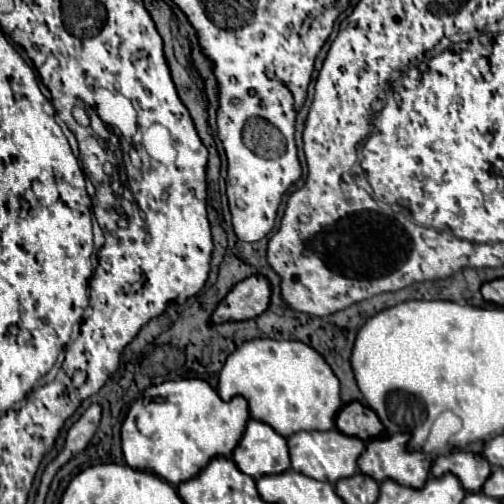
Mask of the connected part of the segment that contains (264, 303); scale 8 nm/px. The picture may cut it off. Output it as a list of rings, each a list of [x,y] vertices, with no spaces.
[[[252,275],[236,283],[226,299],[216,307],[212,323],[244,321],[262,315],[270,303],[270,283],[264,275]]]

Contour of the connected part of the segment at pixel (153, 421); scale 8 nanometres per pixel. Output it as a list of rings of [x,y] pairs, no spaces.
[[[202,379],[166,381],[150,387],[144,397],[130,407],[122,423],[122,451],[126,465],[154,473],[172,485],[190,481],[202,467],[206,467],[206,463],[210,463],[210,459],[232,455],[248,419],[246,399],[234,397],[224,403]]]

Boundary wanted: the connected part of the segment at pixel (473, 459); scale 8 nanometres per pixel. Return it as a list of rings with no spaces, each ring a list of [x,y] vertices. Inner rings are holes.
[[[454,451],[448,455],[442,455],[436,459],[432,465],[432,475],[444,475],[444,473],[454,473],[458,475],[462,487],[468,493],[478,493],[482,489],[482,483],[490,477],[490,463],[482,455],[470,453],[470,451]]]

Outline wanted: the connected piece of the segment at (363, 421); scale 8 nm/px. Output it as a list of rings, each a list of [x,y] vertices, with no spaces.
[[[358,401],[348,403],[340,409],[340,413],[336,415],[336,429],[342,431],[344,435],[352,435],[362,441],[376,439],[384,431],[378,415],[374,415],[374,411],[370,411],[370,407],[362,405]]]

